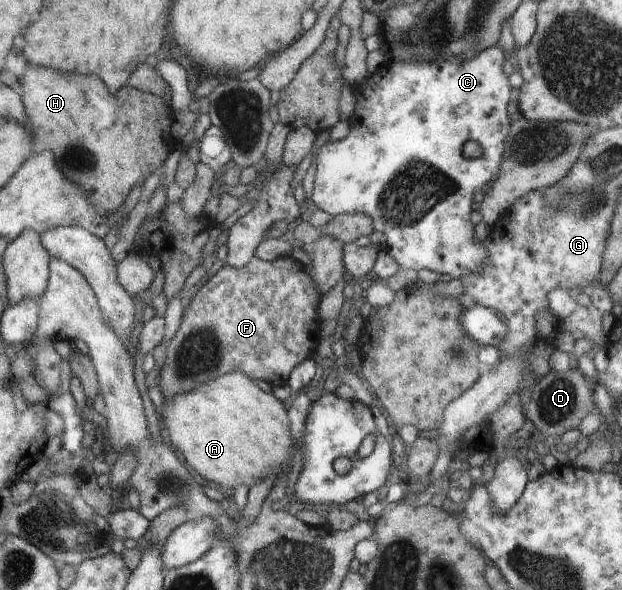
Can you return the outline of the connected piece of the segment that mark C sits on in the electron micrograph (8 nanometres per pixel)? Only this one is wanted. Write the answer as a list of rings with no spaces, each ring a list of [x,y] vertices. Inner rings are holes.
[[[498,45],[490,49],[483,50],[479,56],[473,58],[471,62],[461,62],[459,58],[437,58],[431,62],[395,62],[395,64],[386,63],[375,75],[368,75],[359,85],[361,94],[355,97],[355,112],[350,117],[351,132],[345,140],[337,142],[327,142],[319,150],[316,157],[316,173],[313,184],[313,194],[311,199],[315,207],[319,210],[335,217],[339,214],[354,214],[363,212],[367,214],[373,222],[374,236],[384,254],[388,254],[402,268],[411,270],[429,269],[437,274],[450,276],[451,279],[459,279],[461,276],[467,276],[469,272],[479,272],[487,264],[487,250],[483,242],[475,240],[475,230],[470,220],[470,214],[473,211],[475,192],[488,189],[499,176],[501,162],[503,160],[503,150],[505,140],[511,125],[507,106],[511,96],[510,83],[508,77],[503,72],[504,55]],[[473,141],[482,148],[481,156],[478,158],[466,158],[463,156],[463,145]]]

